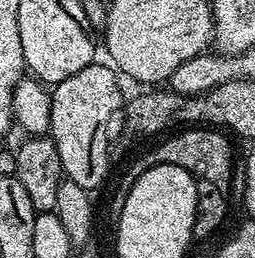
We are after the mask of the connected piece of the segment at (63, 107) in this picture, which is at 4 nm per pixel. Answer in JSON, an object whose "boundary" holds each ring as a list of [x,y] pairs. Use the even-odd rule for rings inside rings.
{"boundary":[[[93,61],[86,69],[74,73],[74,77],[66,77],[66,81],[55,84],[50,91],[50,137],[58,149],[64,175],[68,181],[84,187],[89,193],[95,192],[95,187],[104,183],[104,176],[108,173],[108,150],[112,147],[112,130],[121,126],[122,112],[126,106],[126,95],[120,92],[121,80],[117,72],[108,67],[103,67],[100,61]]]}

